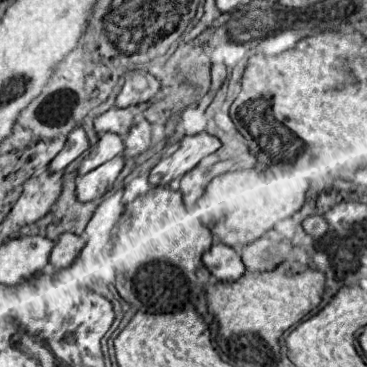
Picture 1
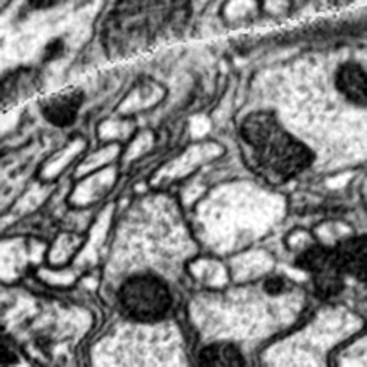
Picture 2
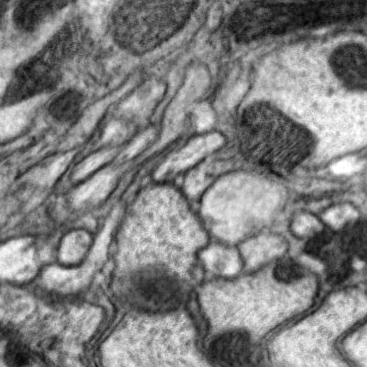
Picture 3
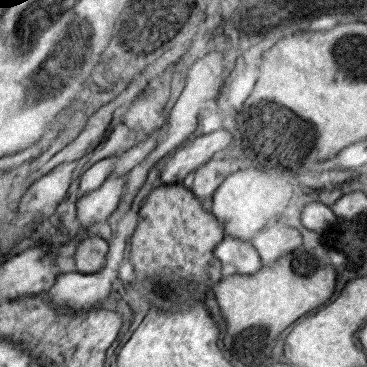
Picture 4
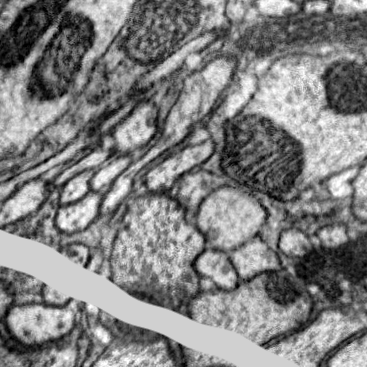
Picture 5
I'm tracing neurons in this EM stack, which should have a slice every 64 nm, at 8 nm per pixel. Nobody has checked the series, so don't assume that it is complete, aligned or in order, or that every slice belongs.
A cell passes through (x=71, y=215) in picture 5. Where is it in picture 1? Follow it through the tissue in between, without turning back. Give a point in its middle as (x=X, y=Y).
(x=93, y=186)

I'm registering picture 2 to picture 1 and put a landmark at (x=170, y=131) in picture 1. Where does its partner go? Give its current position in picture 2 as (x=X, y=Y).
(x=173, y=135)

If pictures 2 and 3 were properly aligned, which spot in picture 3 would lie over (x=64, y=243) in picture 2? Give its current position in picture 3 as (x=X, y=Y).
(x=73, y=241)

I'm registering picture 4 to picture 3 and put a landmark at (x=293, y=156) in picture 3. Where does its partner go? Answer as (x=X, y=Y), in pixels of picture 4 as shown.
(x=302, y=149)

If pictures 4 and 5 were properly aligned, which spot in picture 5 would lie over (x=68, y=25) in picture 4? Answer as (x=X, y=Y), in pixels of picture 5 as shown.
(x=67, y=27)

